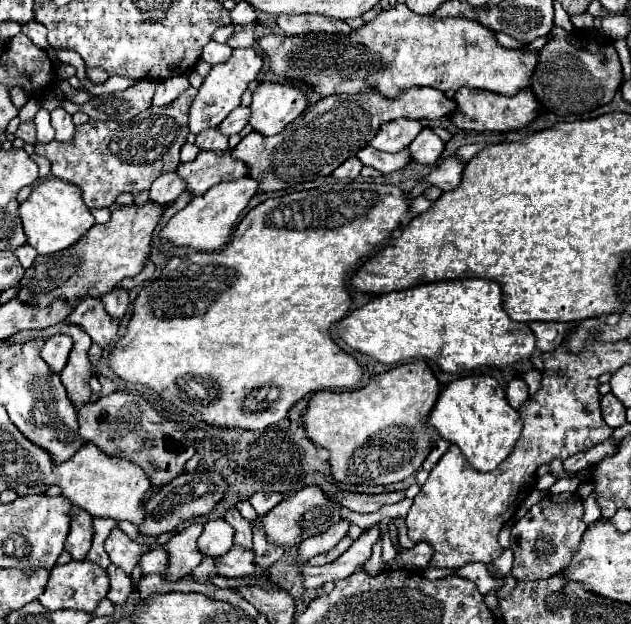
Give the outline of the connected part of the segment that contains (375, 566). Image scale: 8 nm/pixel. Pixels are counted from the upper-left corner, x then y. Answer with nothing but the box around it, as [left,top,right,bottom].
[364,542,386,576]

